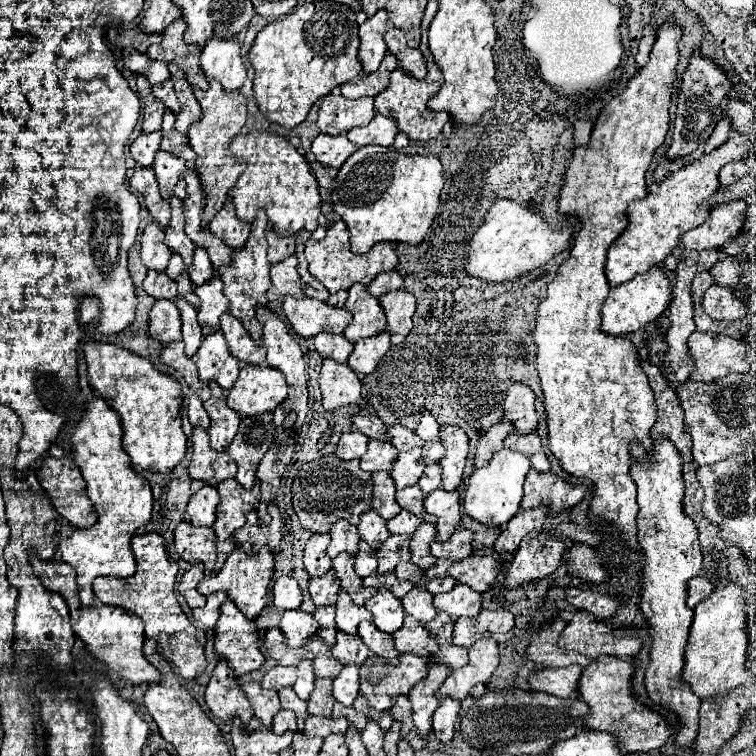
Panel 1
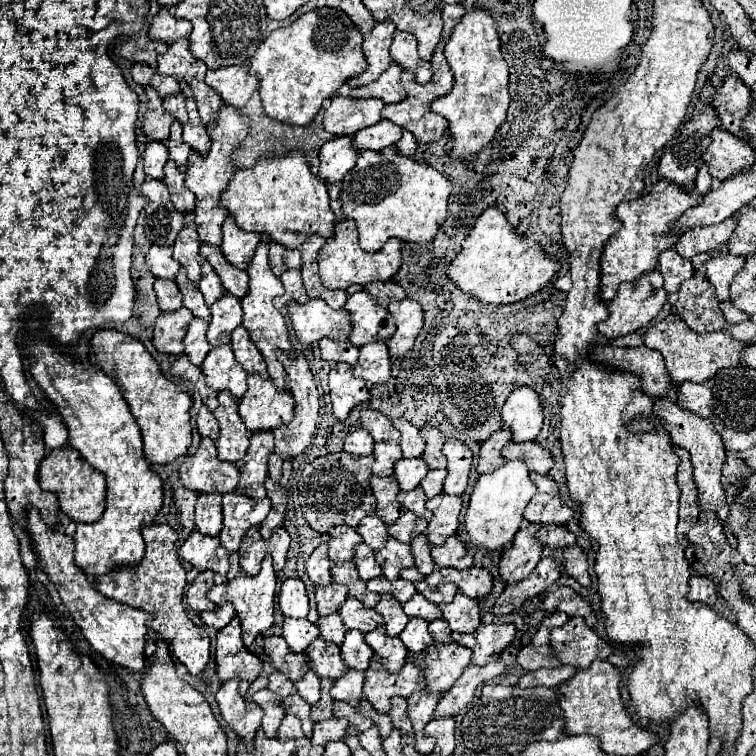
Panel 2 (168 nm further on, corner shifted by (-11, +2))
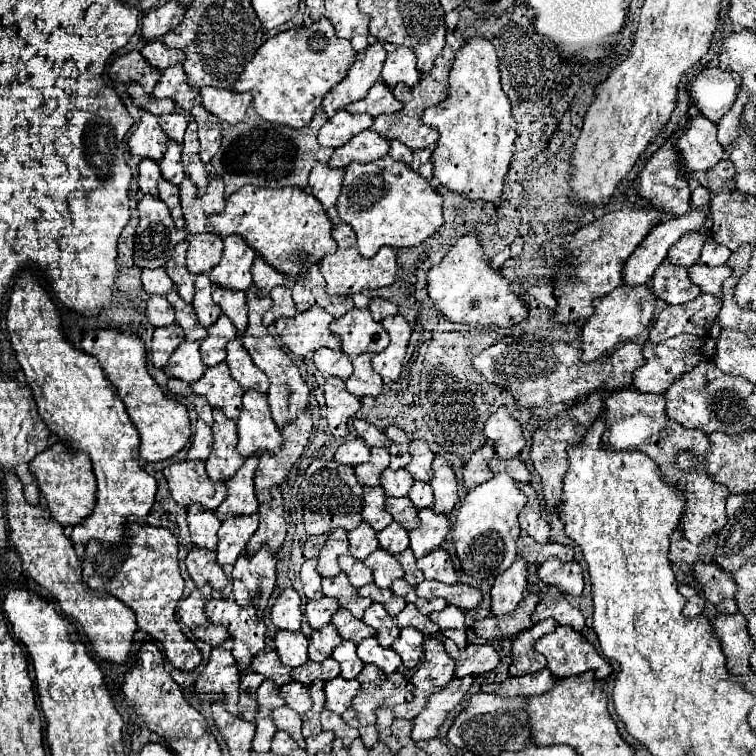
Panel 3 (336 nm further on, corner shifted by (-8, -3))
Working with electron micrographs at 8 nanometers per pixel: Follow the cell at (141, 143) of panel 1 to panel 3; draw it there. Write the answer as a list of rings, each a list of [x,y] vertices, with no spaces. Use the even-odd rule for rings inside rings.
[[[141,161],[139,163],[139,175],[137,175],[137,185],[139,185],[139,191],[141,193],[147,193],[147,195],[153,195],[157,197],[157,179],[161,177],[159,173],[159,165],[155,161]]]

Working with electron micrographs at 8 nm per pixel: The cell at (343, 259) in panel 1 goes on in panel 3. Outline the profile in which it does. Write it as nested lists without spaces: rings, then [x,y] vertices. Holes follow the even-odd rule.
[[[339,223],[337,227],[333,227],[331,237],[337,241],[339,249],[335,253],[323,257],[323,261],[319,263],[321,273],[327,281],[327,293],[329,295],[355,295],[355,293],[363,293],[363,291],[391,285],[395,281],[397,261],[395,261],[395,249],[393,247],[381,247],[379,253],[371,259],[361,257],[357,251],[355,233],[347,223]]]

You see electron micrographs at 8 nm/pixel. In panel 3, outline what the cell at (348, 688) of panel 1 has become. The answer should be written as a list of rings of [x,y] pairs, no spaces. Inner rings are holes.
[[[335,677],[325,685],[325,707],[329,711],[347,711],[351,707],[351,699],[359,691],[359,681],[345,681],[343,677]]]

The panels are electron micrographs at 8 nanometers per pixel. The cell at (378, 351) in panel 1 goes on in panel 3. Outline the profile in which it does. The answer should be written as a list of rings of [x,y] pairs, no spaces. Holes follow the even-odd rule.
[[[359,355],[353,359],[353,375],[345,381],[347,391],[357,395],[357,397],[377,397],[383,389],[383,381],[381,377],[377,377],[377,373],[373,373],[371,367],[371,357],[373,355]]]

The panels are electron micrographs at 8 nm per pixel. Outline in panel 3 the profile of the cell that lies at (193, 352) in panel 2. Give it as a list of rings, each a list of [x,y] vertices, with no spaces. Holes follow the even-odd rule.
[[[183,341],[183,345],[179,345],[177,351],[169,357],[167,367],[171,377],[175,379],[183,379],[187,383],[195,383],[197,379],[201,379],[201,375],[205,373],[205,365],[201,361],[199,343]]]

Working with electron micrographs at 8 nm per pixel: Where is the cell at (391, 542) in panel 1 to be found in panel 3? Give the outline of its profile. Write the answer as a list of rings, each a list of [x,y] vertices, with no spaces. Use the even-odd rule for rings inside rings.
[[[375,549],[367,559],[363,559],[363,565],[371,569],[373,581],[381,589],[389,589],[395,579],[403,577],[401,565],[397,565],[397,557],[393,557],[391,553],[385,553],[383,549]]]

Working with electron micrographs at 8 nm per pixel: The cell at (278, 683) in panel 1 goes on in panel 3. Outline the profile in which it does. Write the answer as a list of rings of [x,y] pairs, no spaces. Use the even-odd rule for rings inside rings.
[[[263,681],[263,685],[257,691],[257,705],[265,709],[277,709],[285,705],[283,697],[279,695],[279,687],[273,685],[273,681]]]

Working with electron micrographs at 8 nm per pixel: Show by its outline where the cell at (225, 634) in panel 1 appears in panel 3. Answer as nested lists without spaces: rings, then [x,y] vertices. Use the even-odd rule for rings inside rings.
[[[227,639],[223,645],[211,651],[209,663],[195,681],[197,693],[223,693],[223,701],[231,715],[237,715],[239,699],[239,671],[231,655],[233,639]]]

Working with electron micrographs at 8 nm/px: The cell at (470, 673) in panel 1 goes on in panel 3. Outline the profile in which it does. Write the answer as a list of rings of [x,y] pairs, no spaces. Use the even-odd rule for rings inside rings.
[[[473,677],[453,679],[447,687],[433,693],[423,707],[423,711],[413,719],[411,739],[413,741],[429,741],[437,737],[437,729],[447,719],[449,711],[453,711],[465,697],[467,689],[471,687]]]

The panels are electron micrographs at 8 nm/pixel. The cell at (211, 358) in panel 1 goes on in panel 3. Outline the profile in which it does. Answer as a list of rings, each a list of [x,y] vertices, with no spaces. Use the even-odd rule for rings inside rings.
[[[219,363],[217,367],[207,367],[205,375],[199,381],[195,381],[191,387],[193,387],[193,393],[205,397],[213,409],[221,409],[225,417],[229,419],[239,417],[243,389],[229,375],[229,369],[225,363]]]

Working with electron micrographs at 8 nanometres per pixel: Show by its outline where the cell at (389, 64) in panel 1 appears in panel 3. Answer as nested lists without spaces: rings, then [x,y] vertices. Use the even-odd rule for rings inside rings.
[[[377,81],[371,91],[367,93],[365,99],[357,101],[357,103],[351,103],[347,107],[349,113],[369,113],[373,117],[377,115],[383,115],[383,113],[395,113],[395,111],[401,111],[401,101],[397,101],[391,93],[389,87],[385,87],[381,81]]]

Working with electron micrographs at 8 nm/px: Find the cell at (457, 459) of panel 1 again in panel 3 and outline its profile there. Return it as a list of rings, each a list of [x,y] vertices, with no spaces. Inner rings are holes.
[[[443,455],[435,457],[433,471],[435,471],[435,477],[431,479],[431,487],[435,491],[435,501],[433,501],[431,509],[435,513],[451,513],[451,509],[459,501],[455,473]]]

